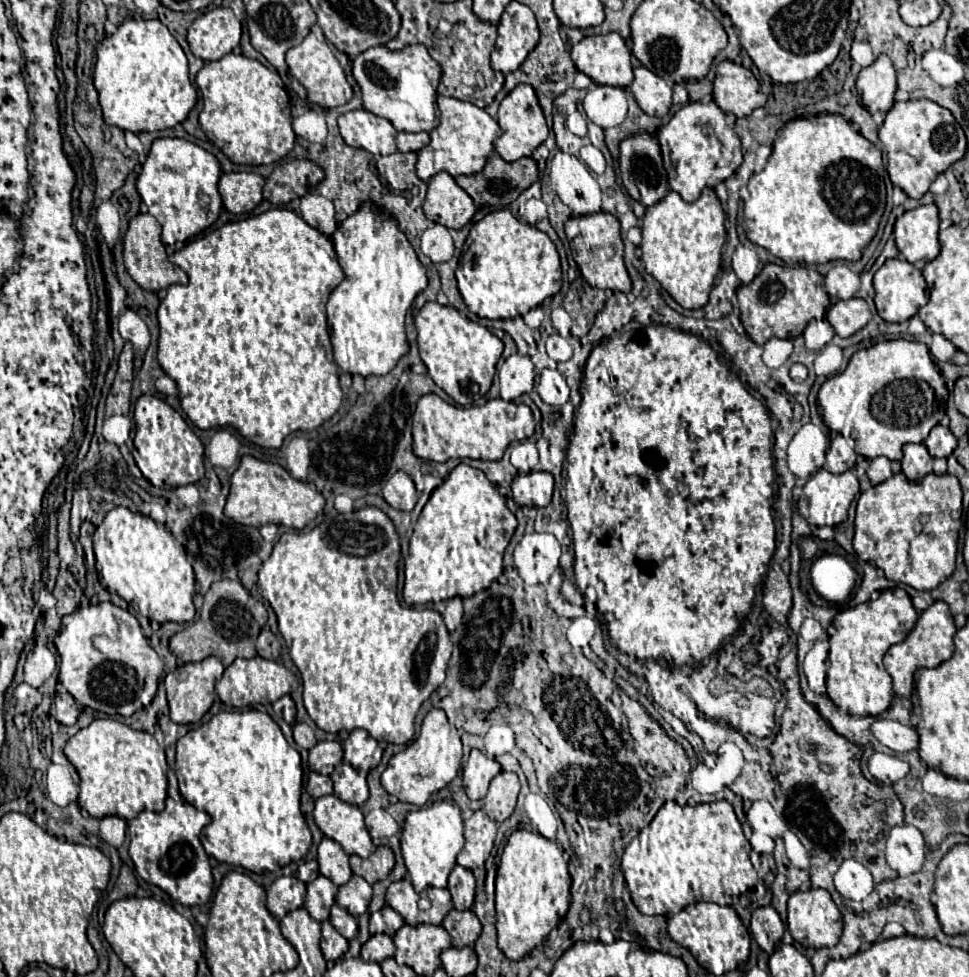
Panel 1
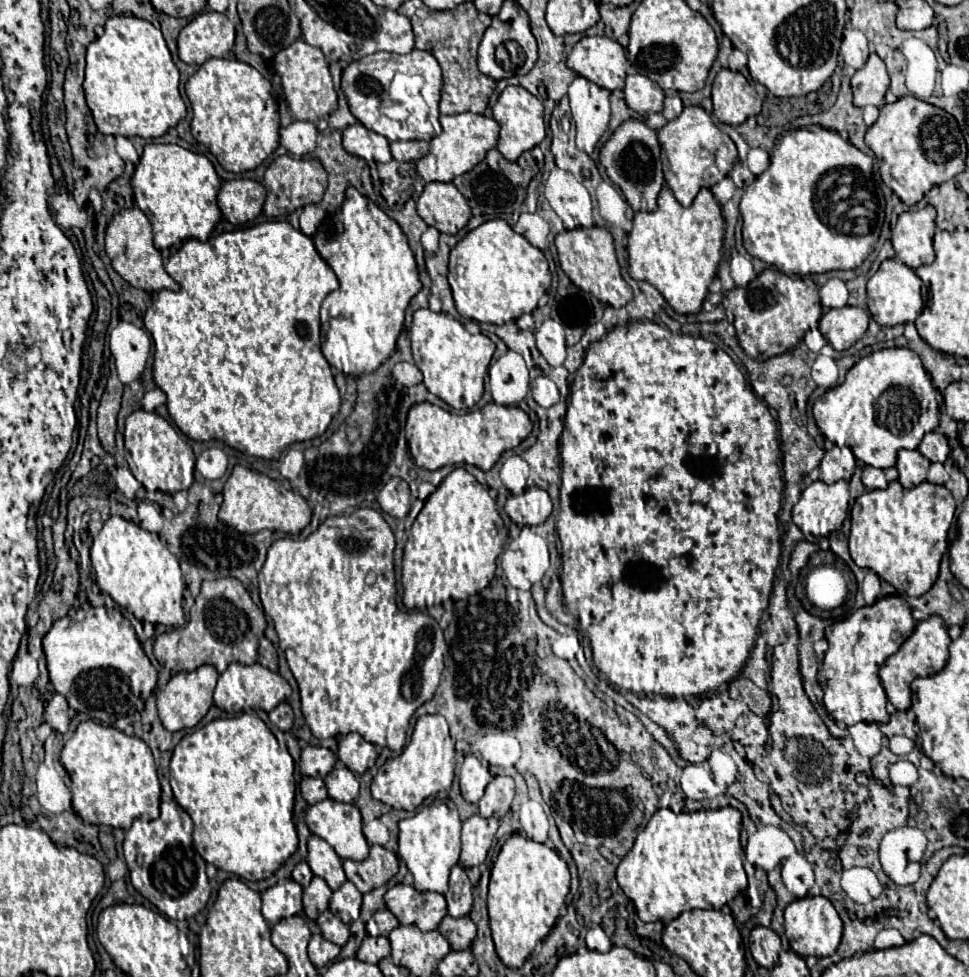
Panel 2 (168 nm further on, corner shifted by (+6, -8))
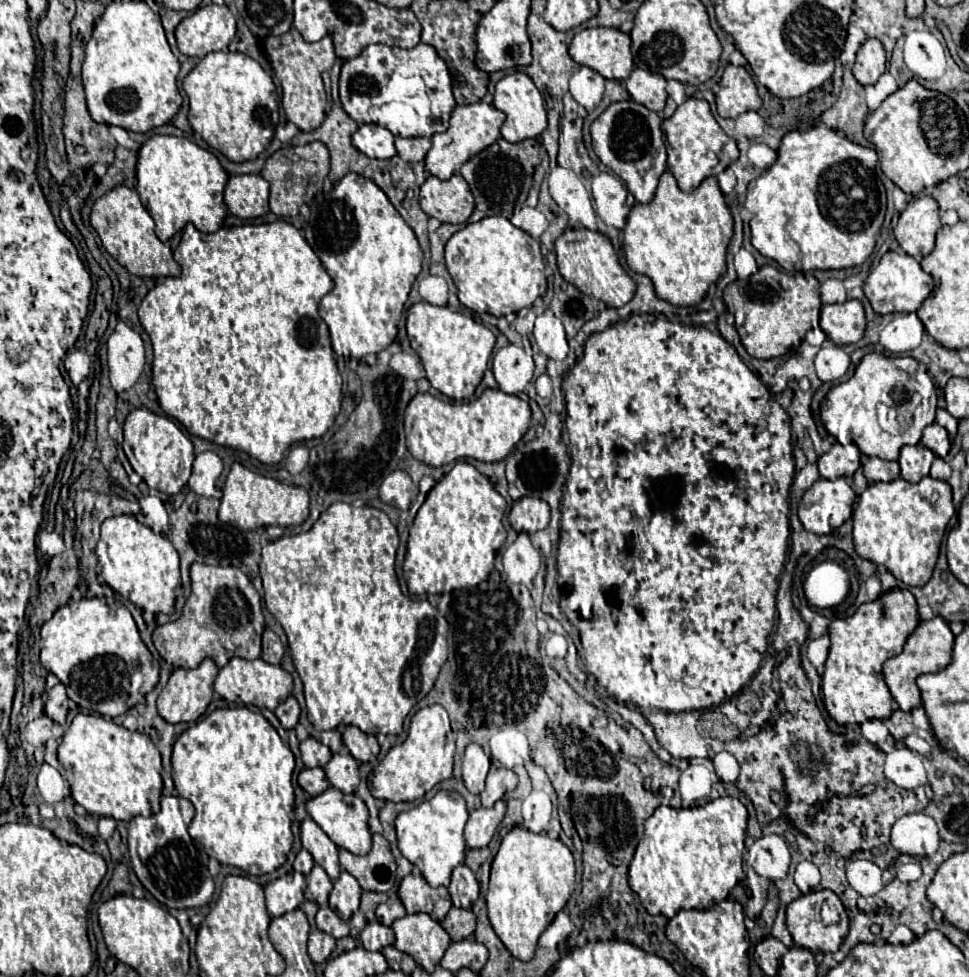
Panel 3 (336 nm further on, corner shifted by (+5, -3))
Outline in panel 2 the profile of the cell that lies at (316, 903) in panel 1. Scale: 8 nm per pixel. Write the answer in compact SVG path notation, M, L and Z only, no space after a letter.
M314 876L312 884L308 888L304 888L304 912L310 920L316 920L324 910L328 910L328 902L332 898L332 890L330 886Z

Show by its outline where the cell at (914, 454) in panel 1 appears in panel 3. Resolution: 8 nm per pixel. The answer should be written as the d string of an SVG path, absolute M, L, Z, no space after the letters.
M921 443L901 447L901 457L899 457L901 477L909 483L919 483L925 475L929 475L929 467L933 459L935 459L933 451L929 451Z

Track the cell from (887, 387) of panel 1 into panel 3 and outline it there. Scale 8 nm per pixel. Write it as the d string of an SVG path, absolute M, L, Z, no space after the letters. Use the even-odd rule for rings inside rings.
M867 353L857 365L853 377L845 383L837 383L821 401L821 421L825 429L841 443L855 443L861 453L869 457L879 457L887 461L899 459L899 449L903 445L917 445L921 441L923 429L935 421L937 411L937 391L921 365L909 357L889 357L885 353ZM879 407L895 409L895 429L893 433L883 431L879 425Z

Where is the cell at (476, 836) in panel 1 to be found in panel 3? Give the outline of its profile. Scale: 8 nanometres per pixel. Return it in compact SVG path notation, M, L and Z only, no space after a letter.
M497 801L489 809L475 809L469 813L467 825L465 825L465 841L469 849L481 849L487 847L495 829L499 827L501 819L505 815L505 803Z

